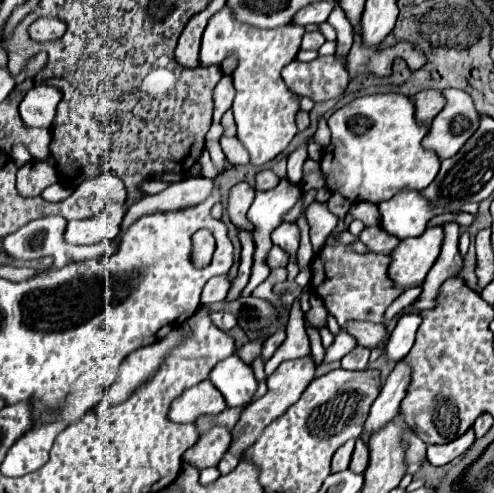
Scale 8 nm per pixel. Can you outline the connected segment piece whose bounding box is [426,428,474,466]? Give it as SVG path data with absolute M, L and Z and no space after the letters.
M470 428L464 436L460 436L460 440L454 440L454 442L448 442L442 446L428 446L426 460L432 466L444 466L444 464L452 462L454 458L458 458L462 452L466 452L472 442L474 442L474 432Z

